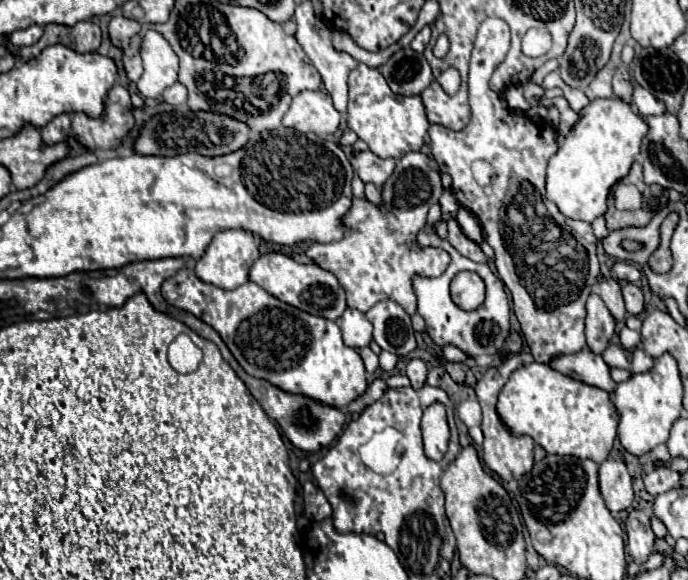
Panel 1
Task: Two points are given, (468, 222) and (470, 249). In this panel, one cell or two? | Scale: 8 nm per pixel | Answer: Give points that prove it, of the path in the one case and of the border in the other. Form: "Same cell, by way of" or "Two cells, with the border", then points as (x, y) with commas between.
Two cells, with the border (455, 217), (463, 233), (480, 245)

